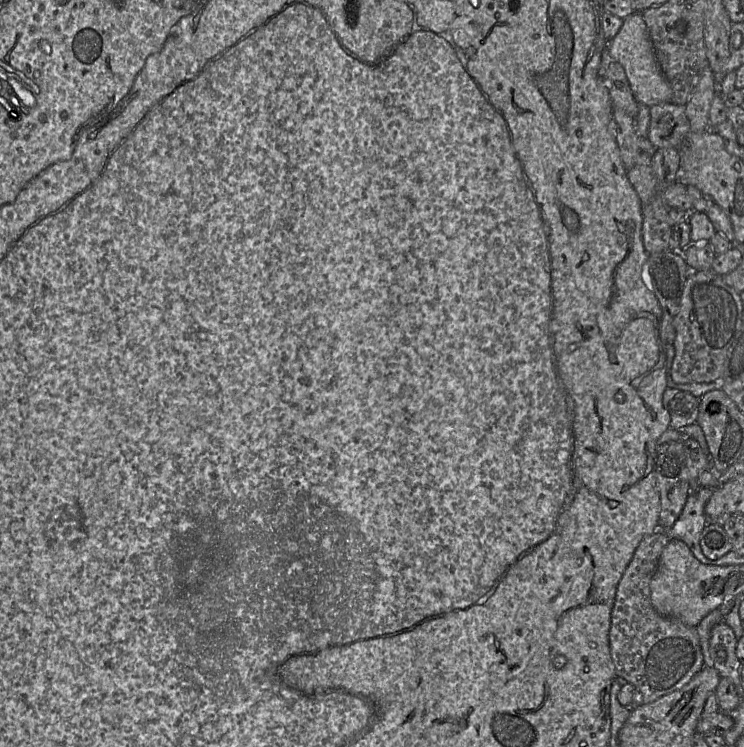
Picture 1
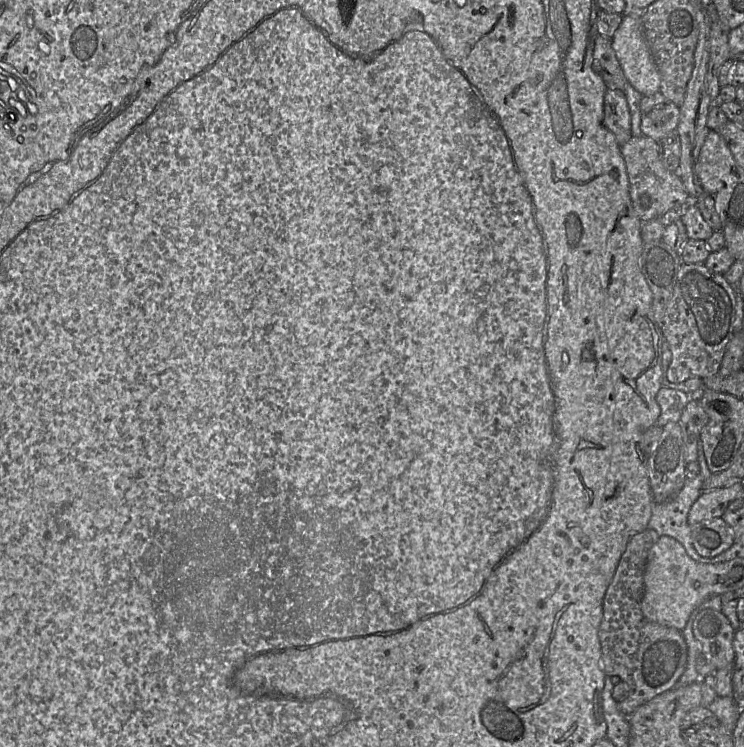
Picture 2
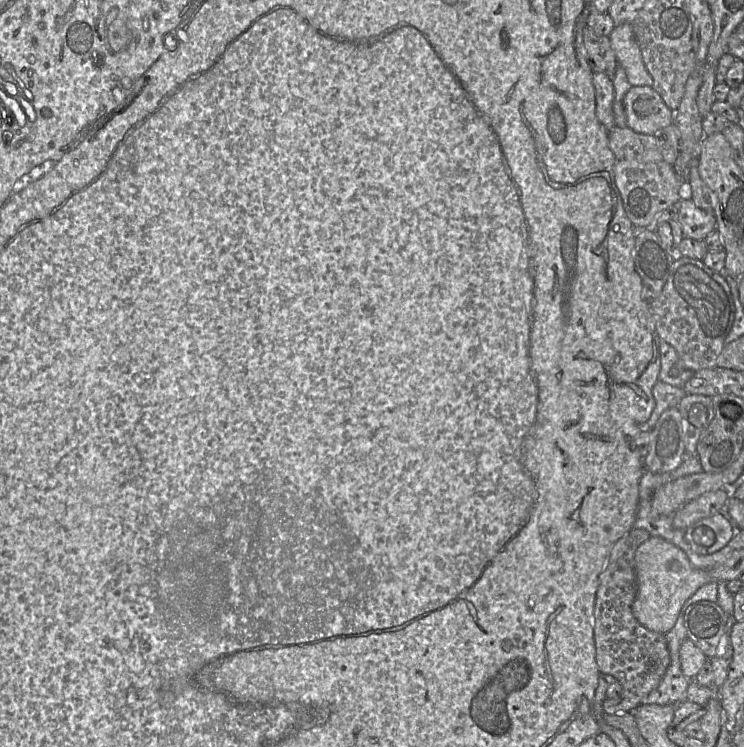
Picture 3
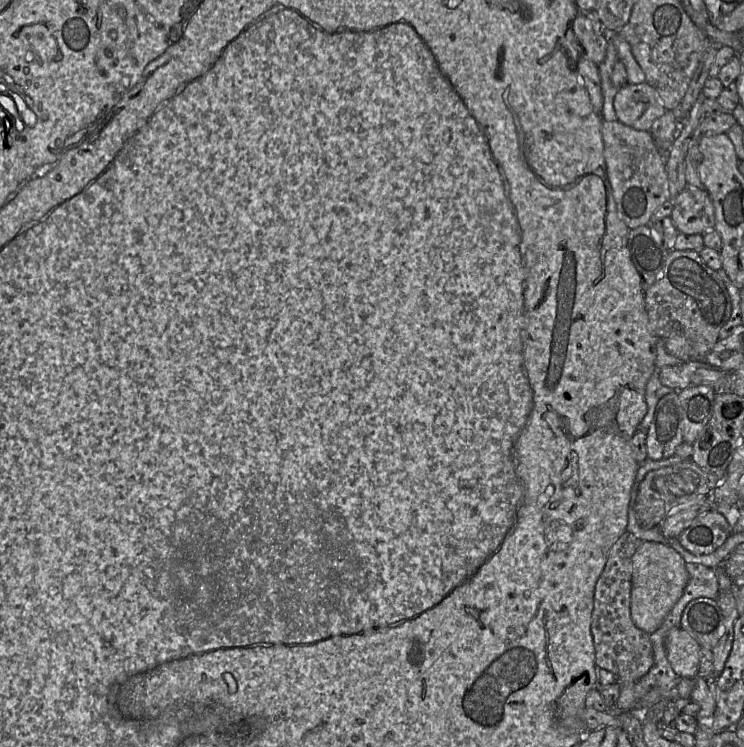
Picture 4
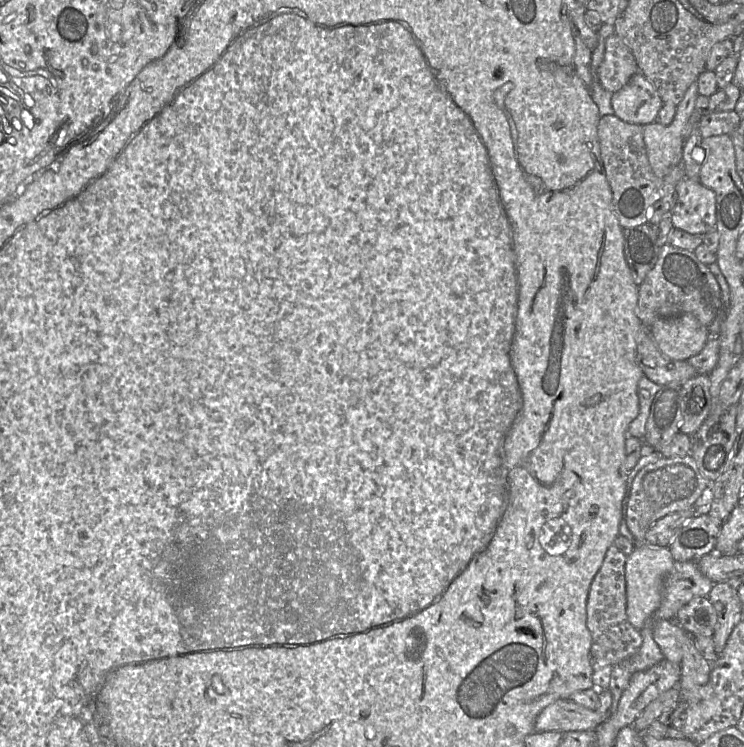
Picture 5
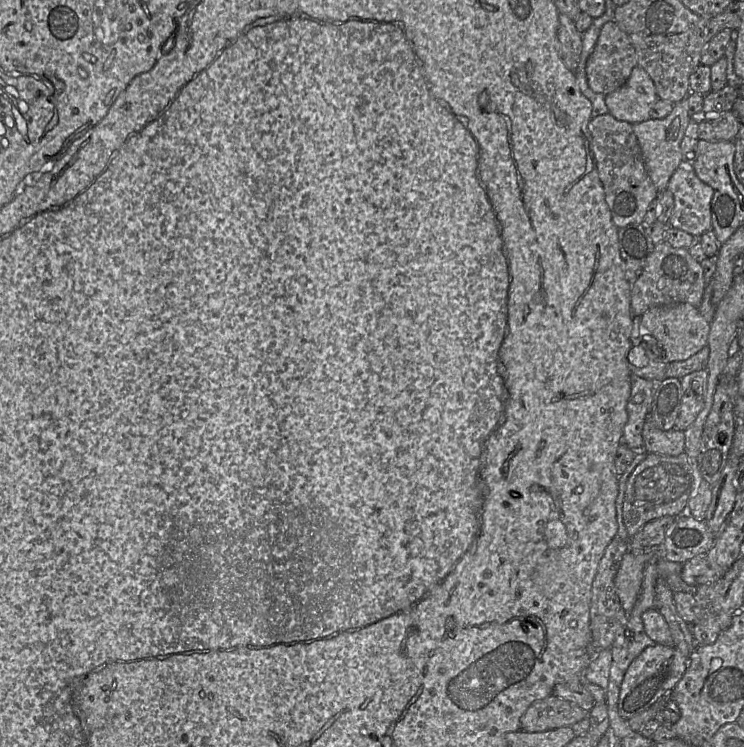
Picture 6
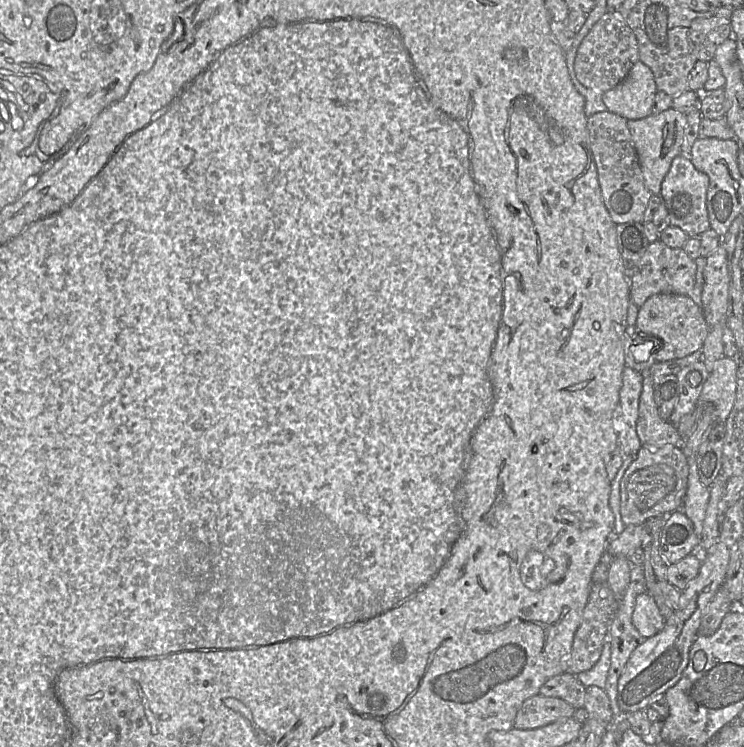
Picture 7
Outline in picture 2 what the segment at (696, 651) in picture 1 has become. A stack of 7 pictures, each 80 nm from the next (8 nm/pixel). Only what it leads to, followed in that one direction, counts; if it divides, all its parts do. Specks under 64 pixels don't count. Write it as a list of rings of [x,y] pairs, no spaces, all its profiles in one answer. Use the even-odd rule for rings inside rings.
[[[649,528],[630,538],[603,598],[603,617],[598,632],[602,653],[601,668],[606,675],[619,677],[629,686],[628,696],[623,701],[617,702],[618,709],[628,717],[638,707],[648,703],[656,696],[674,689],[688,663],[688,647],[682,631],[650,622],[641,611],[641,600],[644,594],[643,576],[647,556],[658,539],[659,534]]]

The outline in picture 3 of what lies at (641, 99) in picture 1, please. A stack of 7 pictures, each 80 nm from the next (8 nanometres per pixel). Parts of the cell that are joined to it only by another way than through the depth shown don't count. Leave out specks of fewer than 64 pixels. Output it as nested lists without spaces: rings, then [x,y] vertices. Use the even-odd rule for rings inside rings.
[[[622,23],[616,26],[609,38],[616,59],[625,70],[628,82],[632,86],[652,86],[653,79],[644,64],[632,24]]]

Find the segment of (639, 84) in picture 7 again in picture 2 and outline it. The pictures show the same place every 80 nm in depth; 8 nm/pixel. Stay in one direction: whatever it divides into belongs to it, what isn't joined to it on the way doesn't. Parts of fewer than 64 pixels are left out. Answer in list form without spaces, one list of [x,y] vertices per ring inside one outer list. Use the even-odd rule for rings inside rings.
[[[660,92],[643,96],[640,100],[641,132],[655,141],[676,131],[680,107]]]

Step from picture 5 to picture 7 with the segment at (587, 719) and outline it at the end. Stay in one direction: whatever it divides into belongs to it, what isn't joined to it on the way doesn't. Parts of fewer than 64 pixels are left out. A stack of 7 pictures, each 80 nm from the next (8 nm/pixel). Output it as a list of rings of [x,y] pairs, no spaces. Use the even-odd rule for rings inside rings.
[[[540,694],[525,700],[514,721],[516,729],[535,729],[546,726],[562,718],[570,718],[576,709],[558,697]]]

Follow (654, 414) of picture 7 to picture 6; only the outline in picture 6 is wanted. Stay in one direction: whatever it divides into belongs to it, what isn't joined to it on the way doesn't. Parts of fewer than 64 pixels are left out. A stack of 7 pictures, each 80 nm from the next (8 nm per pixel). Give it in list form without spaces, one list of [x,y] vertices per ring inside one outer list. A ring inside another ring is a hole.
[[[650,412],[646,416],[642,435],[647,453],[677,456],[685,452],[684,431],[677,428],[668,431],[658,429],[651,420]]]

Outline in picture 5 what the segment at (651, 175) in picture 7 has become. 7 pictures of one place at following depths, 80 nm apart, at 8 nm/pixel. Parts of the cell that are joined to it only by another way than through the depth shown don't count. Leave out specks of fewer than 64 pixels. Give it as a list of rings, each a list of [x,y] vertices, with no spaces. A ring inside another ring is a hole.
[[[696,80],[676,106],[676,114],[671,124],[665,126],[655,121],[642,126],[649,163],[654,173],[662,179],[674,166],[682,163],[683,145],[690,134],[690,118],[698,95]]]

